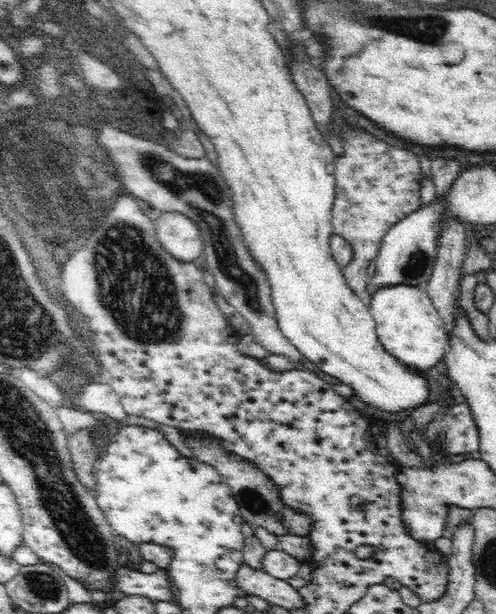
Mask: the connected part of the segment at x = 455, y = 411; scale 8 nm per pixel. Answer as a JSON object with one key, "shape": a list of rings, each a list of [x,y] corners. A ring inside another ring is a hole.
{"shape":[[[465,403],[453,404],[449,408],[444,408],[441,414],[436,415],[435,422],[427,430],[429,442],[435,438],[441,438],[445,442],[446,448],[440,449],[442,452],[451,455],[461,455],[477,452],[477,428],[473,428],[473,420],[469,420],[469,408],[465,408]]]}

